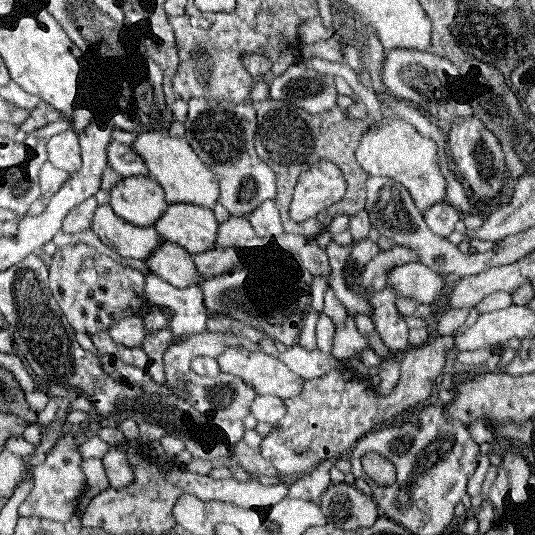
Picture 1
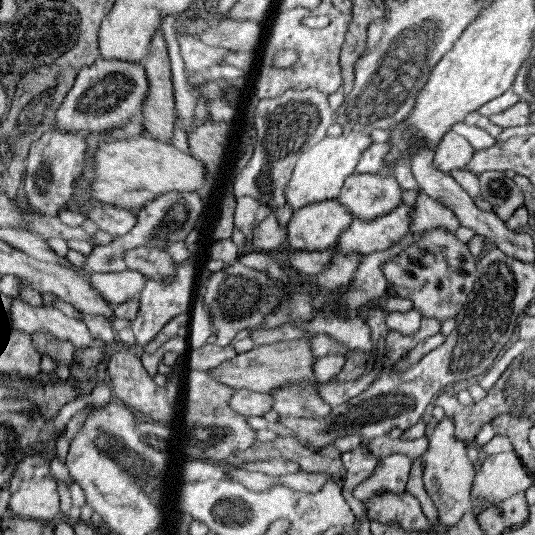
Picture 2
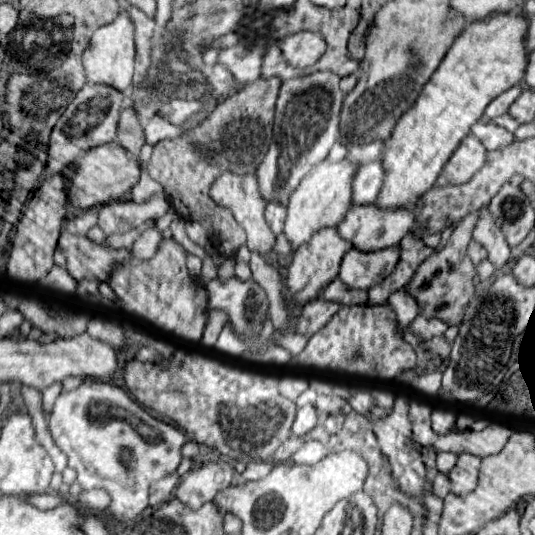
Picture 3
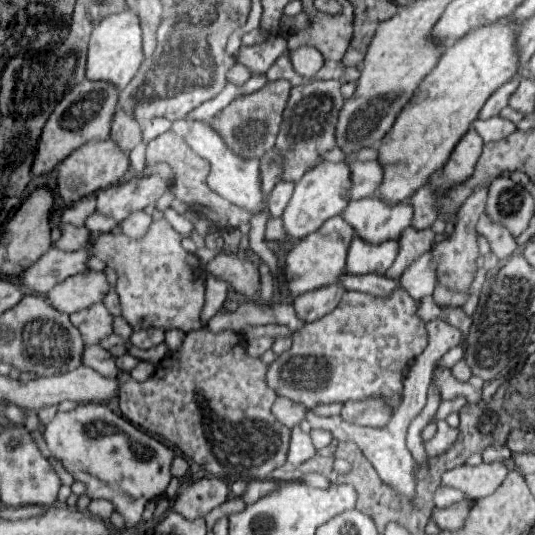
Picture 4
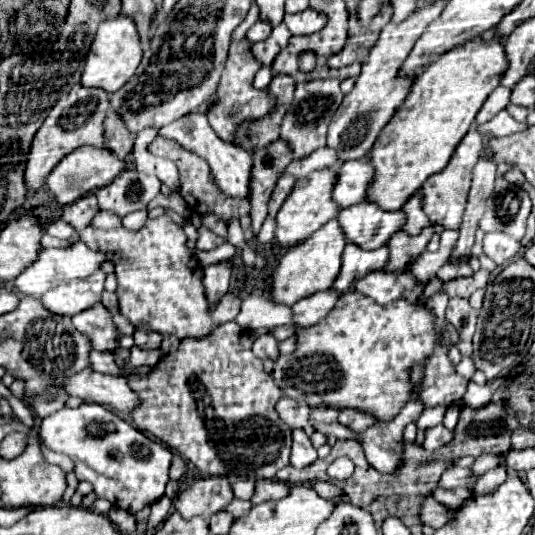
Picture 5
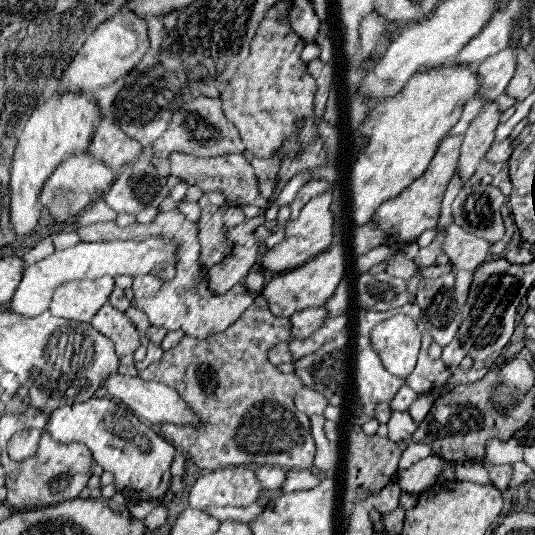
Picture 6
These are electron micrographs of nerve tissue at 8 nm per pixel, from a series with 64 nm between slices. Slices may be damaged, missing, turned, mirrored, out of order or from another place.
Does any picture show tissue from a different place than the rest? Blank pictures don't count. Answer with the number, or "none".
none

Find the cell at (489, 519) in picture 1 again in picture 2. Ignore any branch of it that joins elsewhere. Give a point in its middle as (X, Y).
(64, 532)

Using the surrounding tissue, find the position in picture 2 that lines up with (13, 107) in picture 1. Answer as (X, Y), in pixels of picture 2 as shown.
(506, 115)

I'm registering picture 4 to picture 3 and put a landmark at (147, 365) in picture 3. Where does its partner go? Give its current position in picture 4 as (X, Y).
(134, 381)

